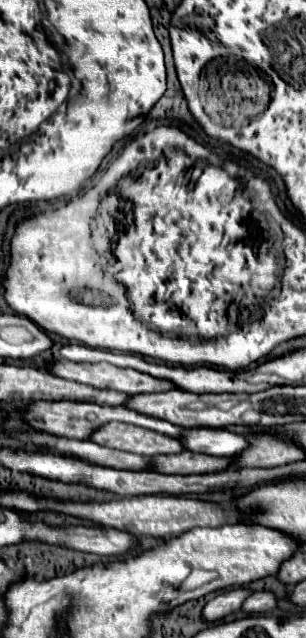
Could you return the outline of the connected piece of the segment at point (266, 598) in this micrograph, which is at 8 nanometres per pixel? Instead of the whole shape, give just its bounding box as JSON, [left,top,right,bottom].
[242,590,278,614]

